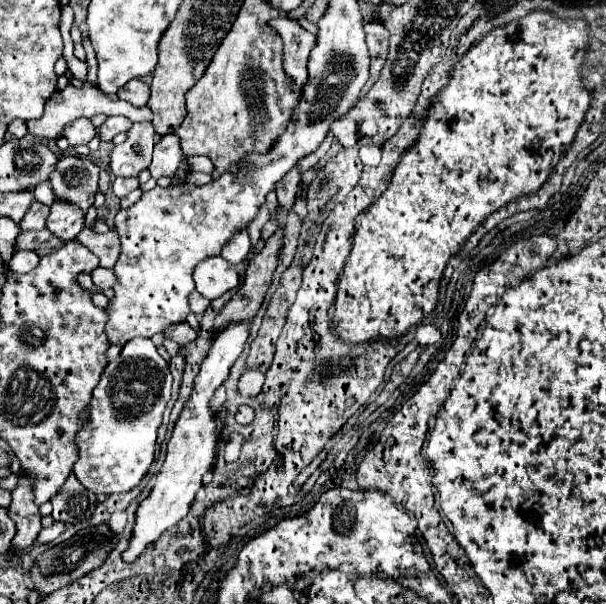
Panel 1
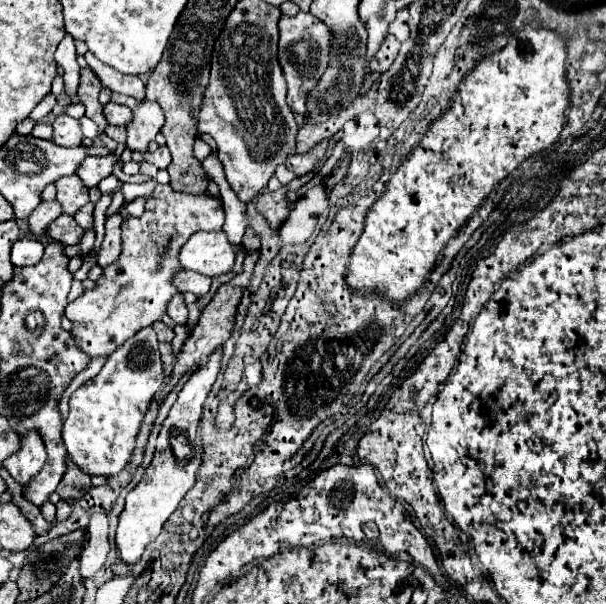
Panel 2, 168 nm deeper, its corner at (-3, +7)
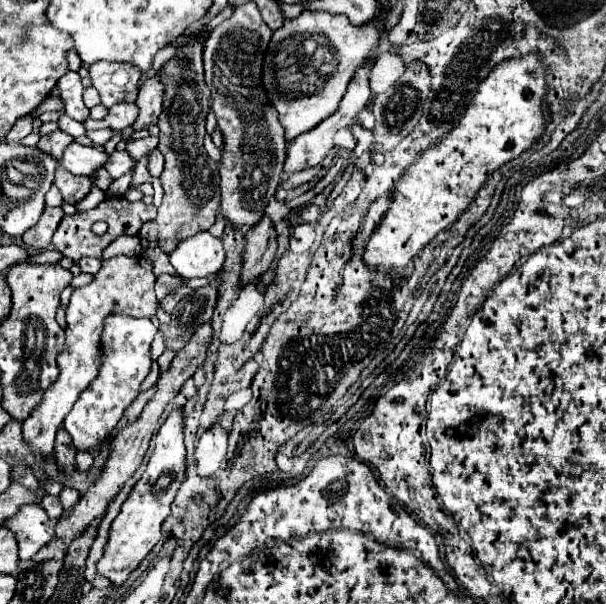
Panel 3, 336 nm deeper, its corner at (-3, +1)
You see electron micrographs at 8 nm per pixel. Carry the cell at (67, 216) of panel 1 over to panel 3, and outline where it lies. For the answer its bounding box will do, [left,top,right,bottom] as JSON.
[54,168,92,204]

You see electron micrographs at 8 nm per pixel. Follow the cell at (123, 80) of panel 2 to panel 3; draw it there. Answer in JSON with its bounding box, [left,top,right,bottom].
[90,62,140,108]

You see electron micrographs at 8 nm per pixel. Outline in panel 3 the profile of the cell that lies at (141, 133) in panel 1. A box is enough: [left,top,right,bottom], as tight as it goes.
[134,72,164,130]

